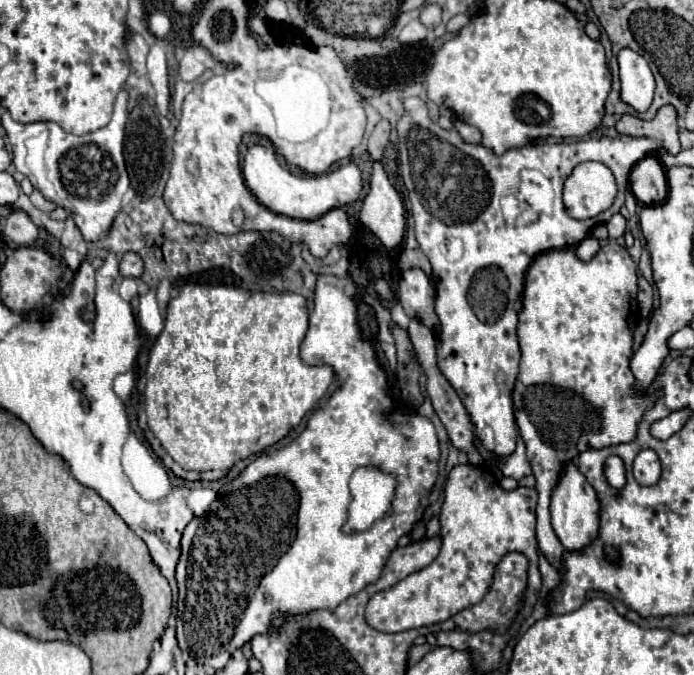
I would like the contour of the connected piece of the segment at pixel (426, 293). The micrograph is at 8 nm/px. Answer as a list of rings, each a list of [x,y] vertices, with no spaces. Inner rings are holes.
[[[410,269],[402,273],[400,289],[398,289],[400,305],[404,307],[408,317],[424,323],[436,335],[436,341],[438,341],[440,323],[434,311],[434,295],[436,295],[434,285],[420,269]]]

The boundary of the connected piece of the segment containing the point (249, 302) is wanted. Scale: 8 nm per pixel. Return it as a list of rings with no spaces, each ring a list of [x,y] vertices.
[[[184,283],[180,293],[168,303],[164,329],[150,347],[146,367],[144,395],[148,425],[168,455],[184,469],[222,469],[227,475],[238,461],[262,453],[296,429],[334,381],[330,365],[304,365],[300,343],[306,331],[308,307],[306,299],[298,293]]]

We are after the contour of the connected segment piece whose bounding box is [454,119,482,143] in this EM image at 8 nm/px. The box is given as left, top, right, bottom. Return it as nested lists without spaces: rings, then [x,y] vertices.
[[[456,119],[456,121],[454,121],[454,127],[456,127],[458,133],[462,135],[462,139],[466,139],[468,143],[480,143],[480,141],[482,141],[482,133],[480,133],[474,125],[468,125],[468,123]]]

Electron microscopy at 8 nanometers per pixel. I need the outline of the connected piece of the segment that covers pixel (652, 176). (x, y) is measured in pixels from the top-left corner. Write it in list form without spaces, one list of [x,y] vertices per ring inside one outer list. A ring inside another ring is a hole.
[[[646,155],[636,163],[636,167],[630,173],[630,187],[634,197],[644,205],[664,201],[668,191],[666,169],[656,155]]]

